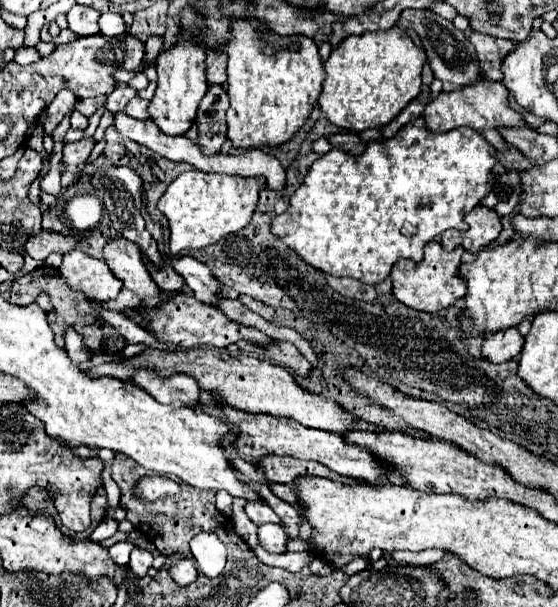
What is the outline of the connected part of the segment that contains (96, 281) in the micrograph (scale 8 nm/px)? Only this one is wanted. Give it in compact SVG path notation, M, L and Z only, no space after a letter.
M79 250L65 254L59 270L71 290L83 292L89 300L111 302L123 288L123 282L113 276L103 260L91 258Z

